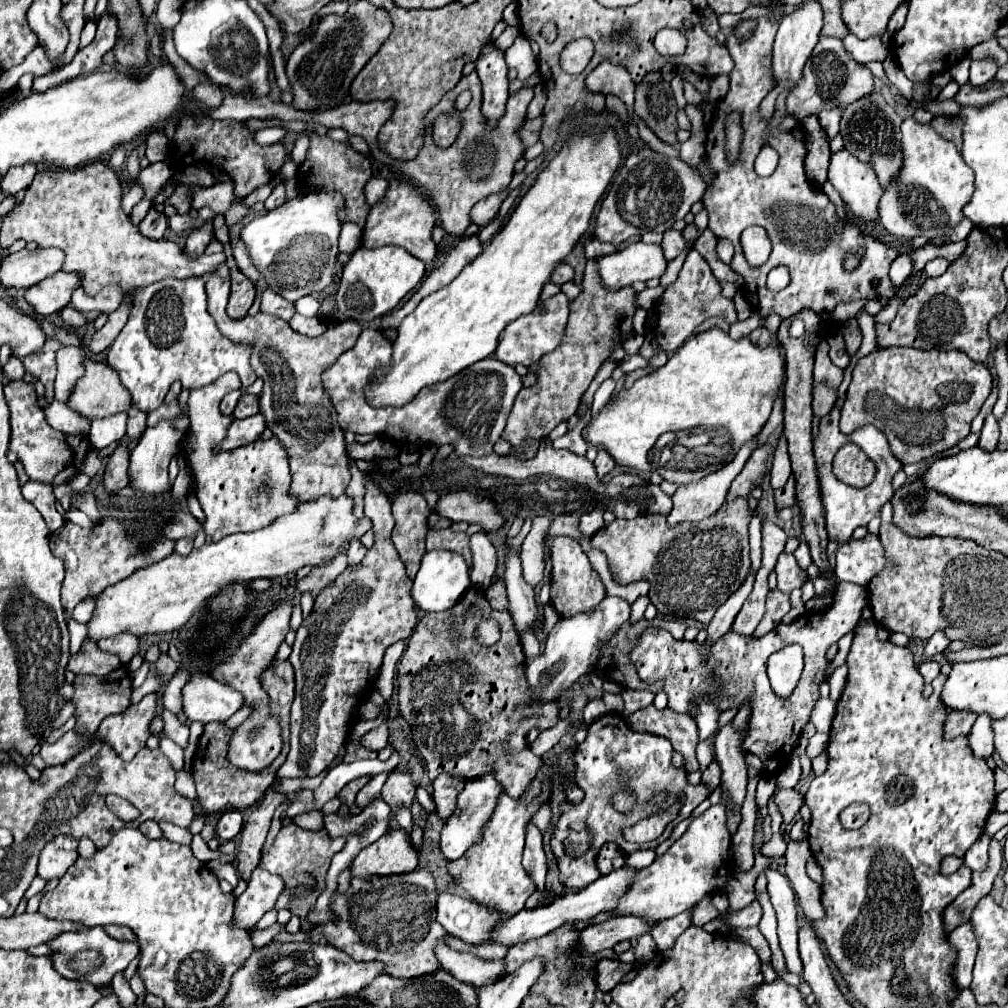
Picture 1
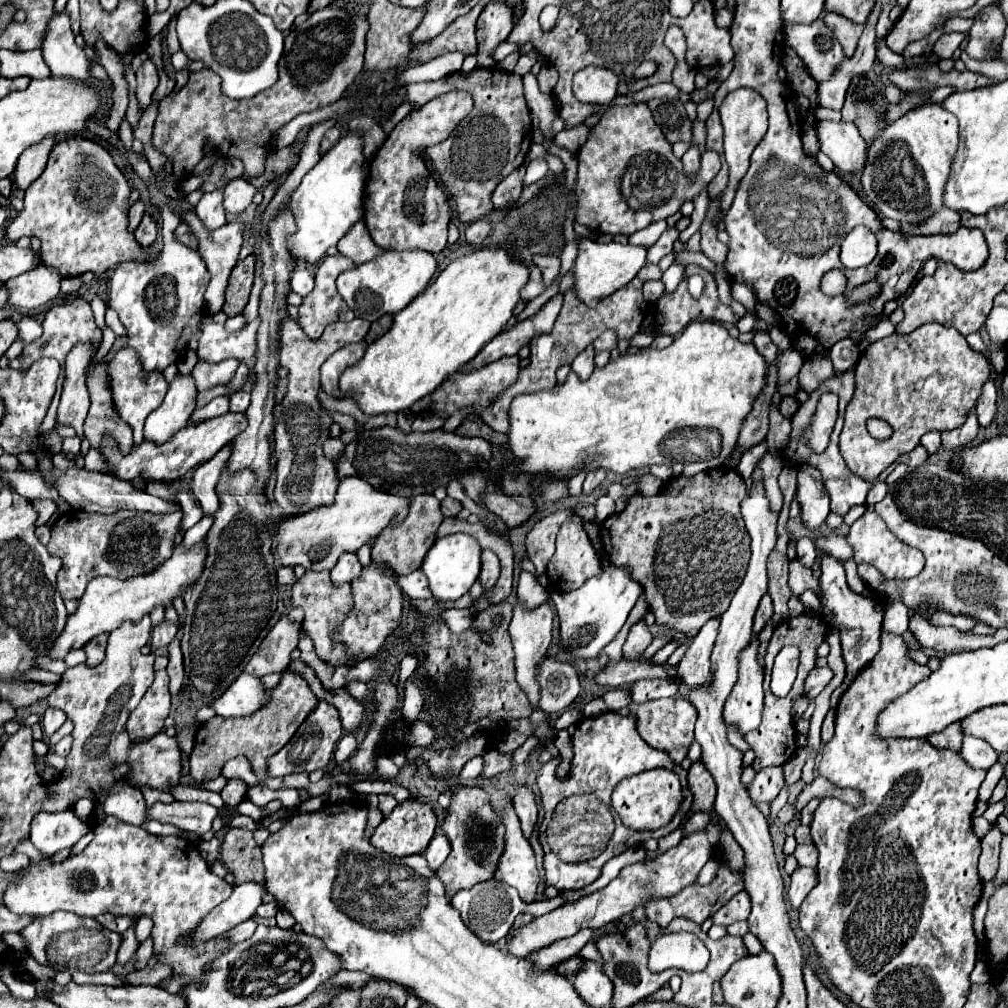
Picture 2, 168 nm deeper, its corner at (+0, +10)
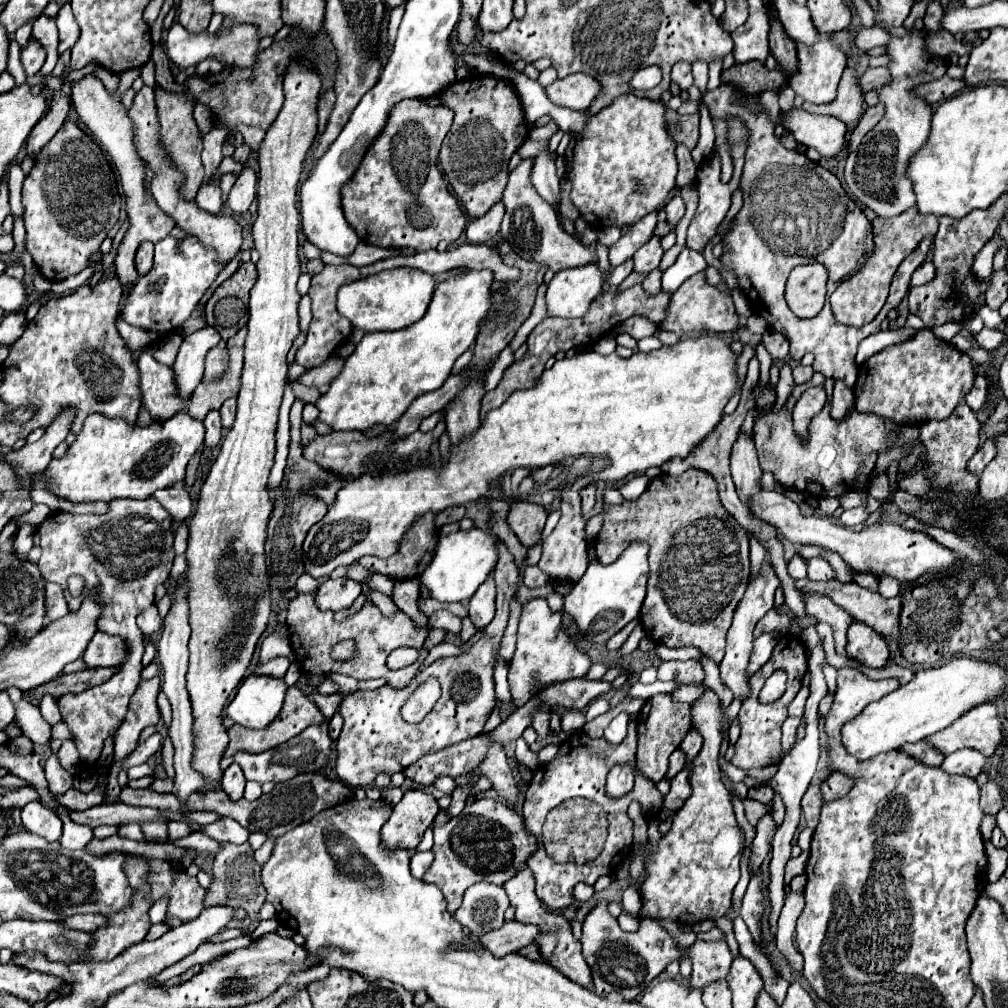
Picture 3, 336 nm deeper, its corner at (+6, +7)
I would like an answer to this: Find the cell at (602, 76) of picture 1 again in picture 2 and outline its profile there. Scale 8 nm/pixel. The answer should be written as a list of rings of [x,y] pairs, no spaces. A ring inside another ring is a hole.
[[[584,67],[574,75],[574,95],[578,101],[604,105],[618,95],[618,75],[606,67]]]

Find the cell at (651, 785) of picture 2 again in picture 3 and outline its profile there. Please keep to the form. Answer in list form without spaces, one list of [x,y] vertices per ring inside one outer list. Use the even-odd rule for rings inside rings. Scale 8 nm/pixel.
[[[616,764],[608,774],[608,784],[606,784],[608,796],[620,798],[628,794],[632,786],[634,786],[634,768],[626,764]]]

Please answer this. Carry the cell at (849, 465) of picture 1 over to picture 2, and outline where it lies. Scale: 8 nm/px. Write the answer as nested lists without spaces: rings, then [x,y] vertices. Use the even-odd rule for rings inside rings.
[[[928,323],[910,335],[892,333],[870,343],[856,363],[856,389],[846,407],[844,429],[840,433],[840,455],[848,469],[864,481],[874,481],[898,455],[918,447],[924,433],[944,433],[964,425],[988,377],[988,359],[974,351],[954,327]],[[870,417],[888,421],[894,429],[892,437],[886,441],[870,437],[866,431],[866,419]]]

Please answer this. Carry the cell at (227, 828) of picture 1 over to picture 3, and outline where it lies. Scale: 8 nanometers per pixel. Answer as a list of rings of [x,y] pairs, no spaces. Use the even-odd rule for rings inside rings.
[[[234,762],[234,764],[224,772],[222,788],[224,788],[224,792],[226,792],[232,800],[240,800],[242,794],[244,794],[244,786],[246,786],[244,772],[242,772],[242,768]]]

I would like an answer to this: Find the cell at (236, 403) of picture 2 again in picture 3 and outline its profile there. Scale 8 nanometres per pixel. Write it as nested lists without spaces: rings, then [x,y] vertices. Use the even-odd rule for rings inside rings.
[[[228,398],[228,400],[222,404],[220,416],[222,416],[222,426],[224,426],[224,428],[232,428],[234,418],[236,418],[236,398]]]

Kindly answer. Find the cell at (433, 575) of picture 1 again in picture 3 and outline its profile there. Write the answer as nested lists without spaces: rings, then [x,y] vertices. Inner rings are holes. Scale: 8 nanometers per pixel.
[[[470,528],[470,530],[458,530],[454,534],[442,536],[438,540],[434,558],[430,566],[422,572],[420,582],[428,586],[430,596],[438,602],[466,602],[474,596],[478,586],[494,572],[498,562],[498,548],[496,548],[496,536],[492,536],[486,530]]]

